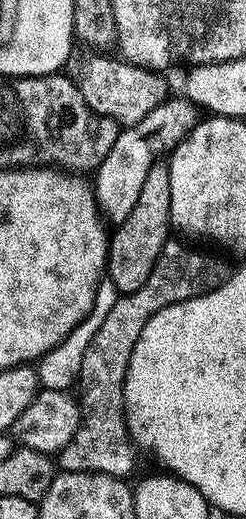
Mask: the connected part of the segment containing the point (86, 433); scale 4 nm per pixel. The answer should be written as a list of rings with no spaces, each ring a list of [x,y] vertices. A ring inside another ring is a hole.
[[[170,239],[166,241],[151,275],[147,275],[147,283],[143,283],[139,291],[118,296],[103,327],[95,331],[95,339],[91,339],[87,355],[83,355],[81,376],[84,378],[85,394],[79,397],[81,422],[67,447],[60,451],[59,465],[64,472],[106,473],[112,477],[128,478],[133,469],[135,446],[129,439],[129,428],[125,426],[125,376],[139,331],[147,327],[147,319],[151,319],[155,311],[215,291],[227,283],[230,272],[230,266],[223,262]]]

